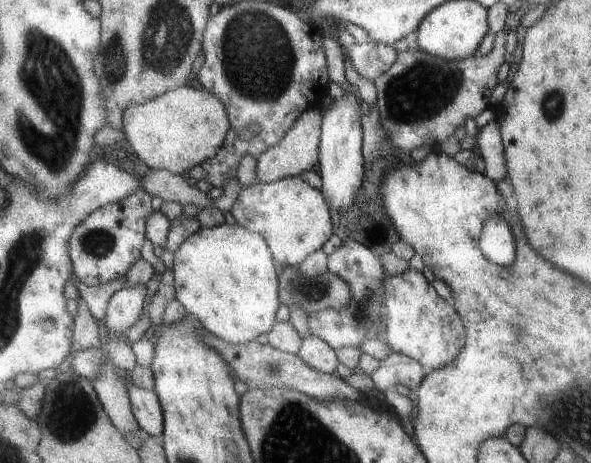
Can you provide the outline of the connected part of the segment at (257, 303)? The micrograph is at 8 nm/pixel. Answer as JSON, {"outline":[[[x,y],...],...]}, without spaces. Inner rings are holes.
{"outline":[[[240,224],[202,228],[174,253],[176,298],[202,327],[231,344],[268,335],[280,309],[279,273],[267,239]]]}

